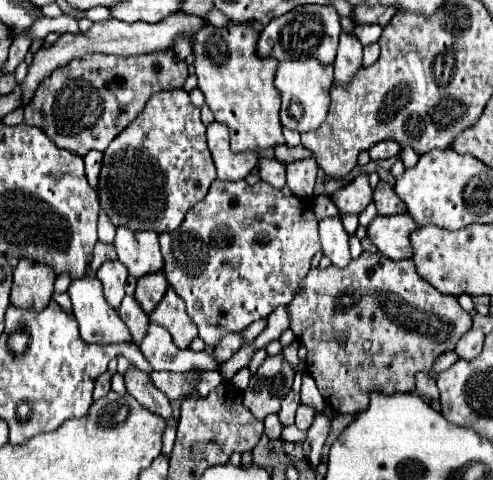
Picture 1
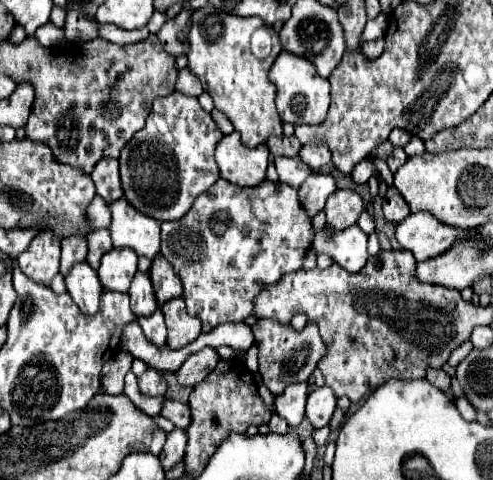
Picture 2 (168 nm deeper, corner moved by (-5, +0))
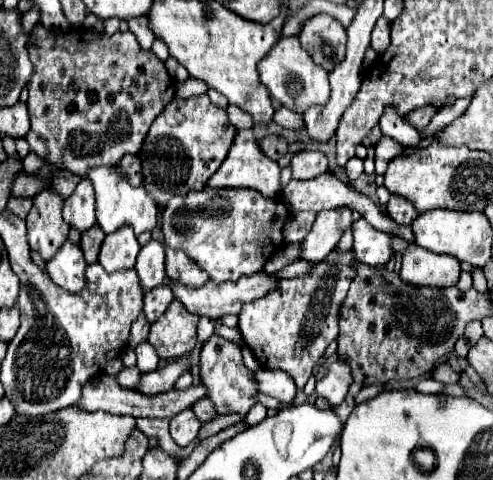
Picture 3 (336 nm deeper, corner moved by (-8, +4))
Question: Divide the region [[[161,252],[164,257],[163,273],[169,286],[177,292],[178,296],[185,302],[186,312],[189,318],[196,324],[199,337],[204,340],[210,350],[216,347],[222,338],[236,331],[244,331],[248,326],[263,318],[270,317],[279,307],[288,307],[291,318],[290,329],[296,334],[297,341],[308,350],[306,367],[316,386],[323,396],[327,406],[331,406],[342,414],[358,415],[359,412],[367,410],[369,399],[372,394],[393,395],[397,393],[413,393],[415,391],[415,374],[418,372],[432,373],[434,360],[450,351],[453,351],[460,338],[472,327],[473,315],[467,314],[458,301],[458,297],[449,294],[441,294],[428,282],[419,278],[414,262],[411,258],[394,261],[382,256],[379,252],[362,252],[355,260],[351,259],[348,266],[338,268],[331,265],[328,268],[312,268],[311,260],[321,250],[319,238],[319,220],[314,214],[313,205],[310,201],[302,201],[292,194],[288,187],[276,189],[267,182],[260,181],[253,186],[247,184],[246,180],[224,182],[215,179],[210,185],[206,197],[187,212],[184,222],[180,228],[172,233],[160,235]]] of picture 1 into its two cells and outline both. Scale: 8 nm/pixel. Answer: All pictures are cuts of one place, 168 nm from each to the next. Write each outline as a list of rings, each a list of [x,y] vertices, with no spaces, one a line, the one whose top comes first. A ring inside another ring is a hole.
[[[215,179],[210,185],[206,197],[195,206],[192,206],[187,212],[184,222],[181,223],[180,228],[174,230],[172,233],[163,233],[160,235],[161,252],[164,257],[163,273],[169,286],[177,292],[178,296],[185,302],[186,312],[189,318],[196,324],[199,337],[204,340],[210,350],[216,347],[222,338],[227,337],[228,334],[236,331],[244,331],[248,326],[263,318],[270,317],[279,307],[287,307],[291,302],[295,301],[296,293],[302,289],[303,278],[307,276],[311,269],[311,260],[321,250],[321,243],[319,238],[319,220],[314,214],[313,205],[310,201],[302,201],[292,194],[288,187],[276,189],[268,185],[267,182],[260,181],[253,186],[247,184],[246,180],[224,182]]]
[[[362,252],[355,260],[351,259],[348,266],[344,268],[338,268],[334,265],[323,270],[311,267],[307,276],[303,278],[302,289],[299,290],[299,293],[296,293],[295,301],[287,307],[291,318],[290,329],[298,337],[297,341],[308,350],[308,358],[306,358],[305,363],[308,373],[314,379],[327,406],[331,406],[331,408],[344,415],[358,415],[359,412],[367,410],[369,399],[374,393],[388,396],[397,393],[413,393],[415,391],[415,374],[418,372],[432,373],[434,360],[440,354],[453,351],[460,338],[471,329],[473,322],[473,315],[467,314],[462,309],[458,297],[441,294],[439,290],[419,278],[411,258],[394,261],[391,258],[382,256],[379,252]]]

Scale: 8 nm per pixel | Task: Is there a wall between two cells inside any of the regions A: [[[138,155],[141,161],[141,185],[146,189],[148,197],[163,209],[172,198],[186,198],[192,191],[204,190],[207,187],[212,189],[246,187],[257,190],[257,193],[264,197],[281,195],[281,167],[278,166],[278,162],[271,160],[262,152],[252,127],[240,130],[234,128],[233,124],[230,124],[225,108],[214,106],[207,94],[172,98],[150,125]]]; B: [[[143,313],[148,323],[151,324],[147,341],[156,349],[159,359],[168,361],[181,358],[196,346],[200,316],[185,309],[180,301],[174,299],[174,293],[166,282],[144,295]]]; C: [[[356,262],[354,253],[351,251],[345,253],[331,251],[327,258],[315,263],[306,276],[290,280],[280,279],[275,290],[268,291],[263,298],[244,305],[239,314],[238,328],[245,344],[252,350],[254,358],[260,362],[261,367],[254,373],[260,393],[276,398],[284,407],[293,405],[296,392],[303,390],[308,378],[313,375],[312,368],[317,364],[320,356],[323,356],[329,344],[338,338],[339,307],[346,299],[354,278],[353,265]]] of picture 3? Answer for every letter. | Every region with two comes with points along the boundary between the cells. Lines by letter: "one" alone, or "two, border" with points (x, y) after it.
A: two, border (237, 130), (225, 157), (220, 162), (217, 170), (207, 180), (207, 186)
B: two, border (174, 299), (167, 306), (163, 314), (151, 325)
C: two, border (261, 367), (281, 369), (299, 389)

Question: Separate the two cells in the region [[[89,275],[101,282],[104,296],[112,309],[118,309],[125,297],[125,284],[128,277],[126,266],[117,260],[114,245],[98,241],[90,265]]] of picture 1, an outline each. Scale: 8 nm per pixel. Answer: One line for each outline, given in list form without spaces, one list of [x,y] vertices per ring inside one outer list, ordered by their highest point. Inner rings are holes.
[[[98,241],[95,250],[93,251],[89,275],[95,276],[96,271],[98,271],[100,266],[103,266],[104,262],[116,260],[117,253],[114,245],[105,245]]]
[[[119,260],[104,262],[96,271],[95,278],[101,282],[104,296],[112,309],[118,309],[125,297],[125,284],[128,277],[126,266]]]

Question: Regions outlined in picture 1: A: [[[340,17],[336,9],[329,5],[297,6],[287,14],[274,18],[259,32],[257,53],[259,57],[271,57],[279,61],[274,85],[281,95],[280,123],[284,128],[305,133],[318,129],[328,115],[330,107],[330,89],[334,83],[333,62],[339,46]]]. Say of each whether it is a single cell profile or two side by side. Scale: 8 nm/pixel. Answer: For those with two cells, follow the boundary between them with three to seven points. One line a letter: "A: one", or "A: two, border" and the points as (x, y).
A: two, border (279, 62), (287, 59), (316, 57), (322, 63), (332, 65)

